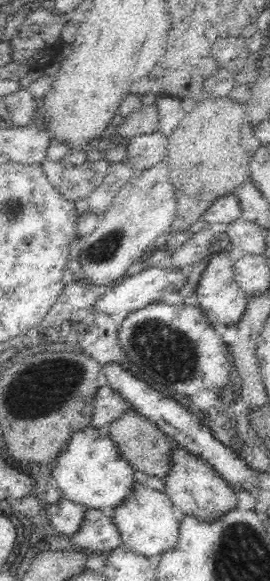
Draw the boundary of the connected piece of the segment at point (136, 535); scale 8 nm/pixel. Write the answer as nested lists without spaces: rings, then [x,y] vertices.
[[[137,482],[128,498],[119,507],[114,507],[114,512],[112,519],[119,530],[122,543],[137,555],[149,558],[176,546],[181,518],[165,492],[150,489],[146,484]]]

